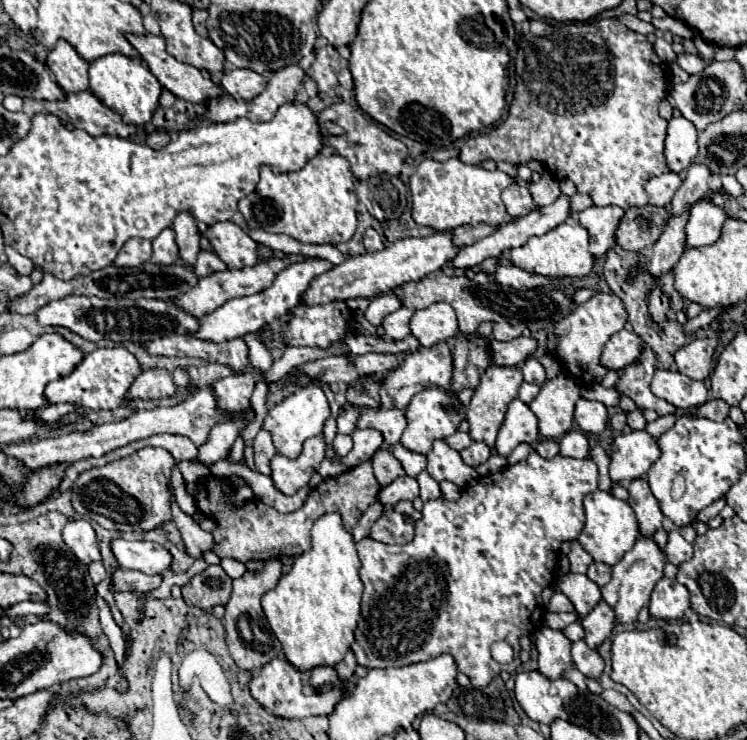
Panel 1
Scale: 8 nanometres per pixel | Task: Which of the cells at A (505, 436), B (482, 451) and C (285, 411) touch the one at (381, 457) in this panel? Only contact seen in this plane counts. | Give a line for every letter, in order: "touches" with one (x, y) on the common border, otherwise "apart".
A: apart
B: apart
C: apart

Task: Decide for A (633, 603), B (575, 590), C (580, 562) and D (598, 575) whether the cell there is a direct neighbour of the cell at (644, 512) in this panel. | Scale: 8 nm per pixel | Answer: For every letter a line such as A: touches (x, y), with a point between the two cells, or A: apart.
A: touches (645, 538)
B: apart
C: apart
D: apart

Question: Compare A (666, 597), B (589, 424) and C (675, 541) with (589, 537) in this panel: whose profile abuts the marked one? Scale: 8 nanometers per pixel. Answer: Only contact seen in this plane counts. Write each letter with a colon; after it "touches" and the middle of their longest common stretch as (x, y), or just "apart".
A: apart
B: apart
C: apart

